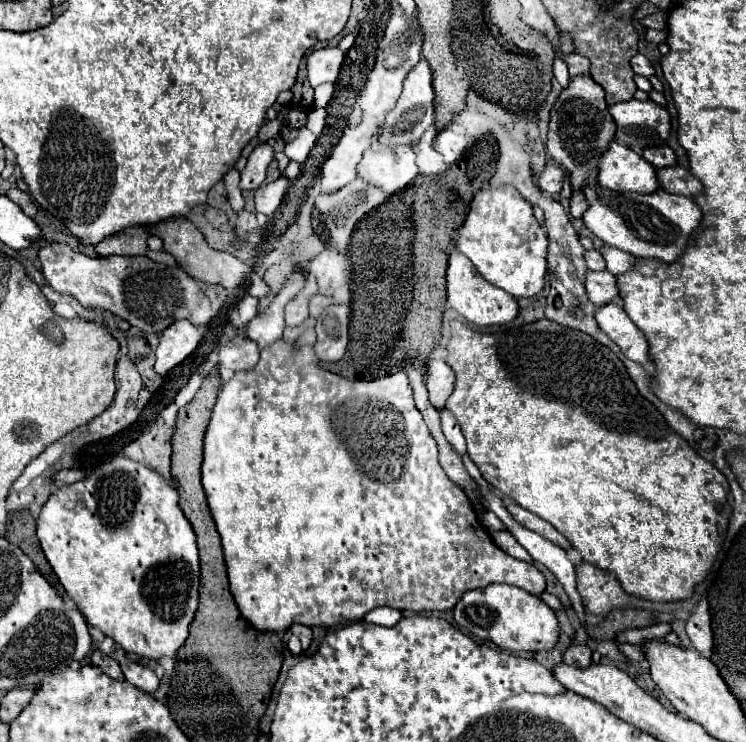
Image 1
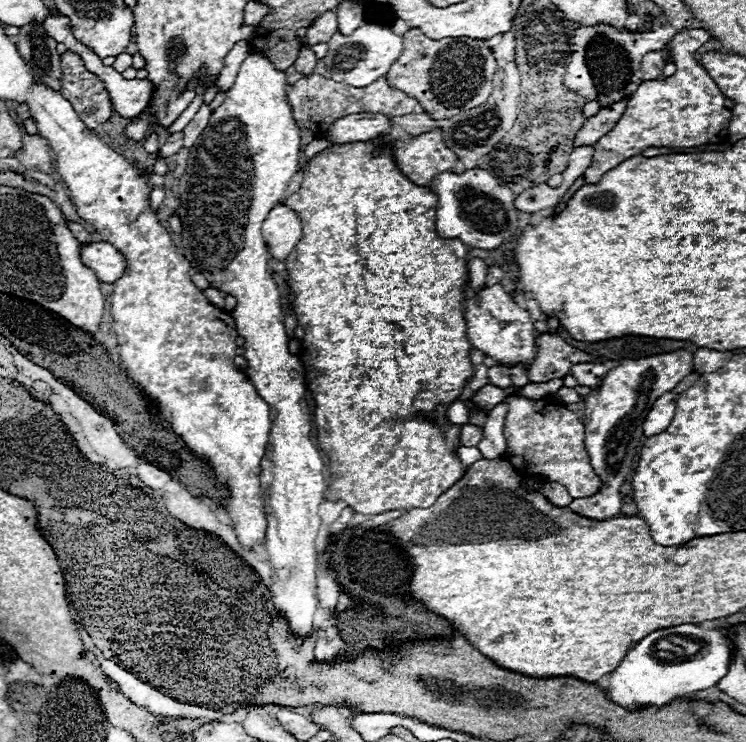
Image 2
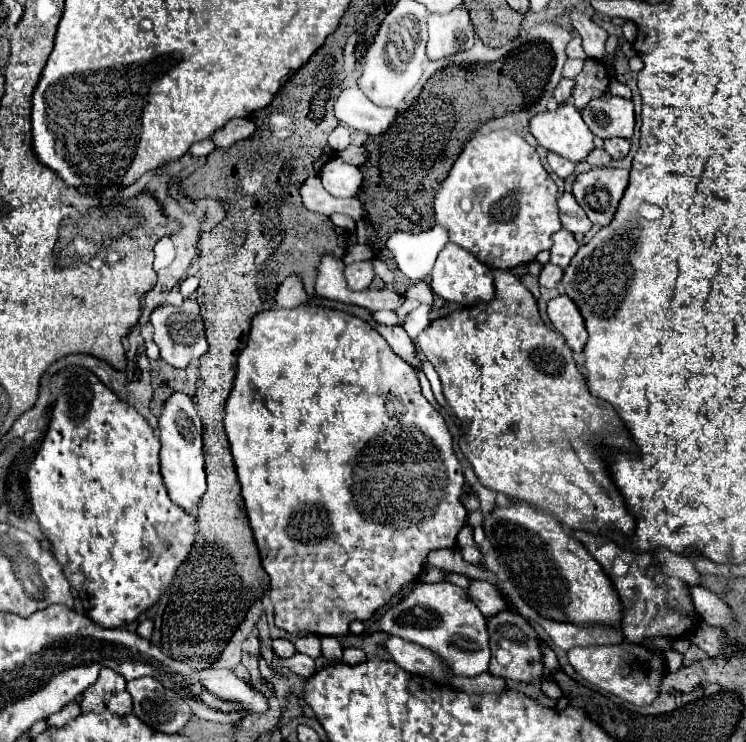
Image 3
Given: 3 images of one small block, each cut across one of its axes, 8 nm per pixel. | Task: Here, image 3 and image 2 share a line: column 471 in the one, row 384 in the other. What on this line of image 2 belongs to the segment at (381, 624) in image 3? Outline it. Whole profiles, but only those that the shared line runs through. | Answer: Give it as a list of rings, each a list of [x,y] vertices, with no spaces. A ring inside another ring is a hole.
[[[676,350],[668,354],[654,354],[638,360],[622,360],[616,368],[608,370],[600,386],[592,388],[584,398],[584,426],[586,426],[586,450],[596,474],[604,480],[598,494],[590,498],[572,500],[570,508],[592,520],[610,520],[620,514],[622,498],[620,486],[632,474],[632,464],[636,458],[636,446],[642,438],[642,422],[650,412],[656,398],[670,392],[684,376],[694,372],[692,354],[686,350]]]

